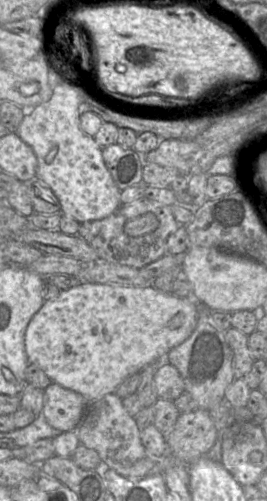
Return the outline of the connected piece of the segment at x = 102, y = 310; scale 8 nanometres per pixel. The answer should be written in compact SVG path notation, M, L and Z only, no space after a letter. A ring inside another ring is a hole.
M79 283L61 290L53 300L45 301L30 320L24 337L25 352L30 364L41 368L52 383L81 394L88 402L114 393L130 375L150 363L165 360L166 354L185 341L198 320L198 303L193 298L180 298L163 293L146 284L143 287Z

